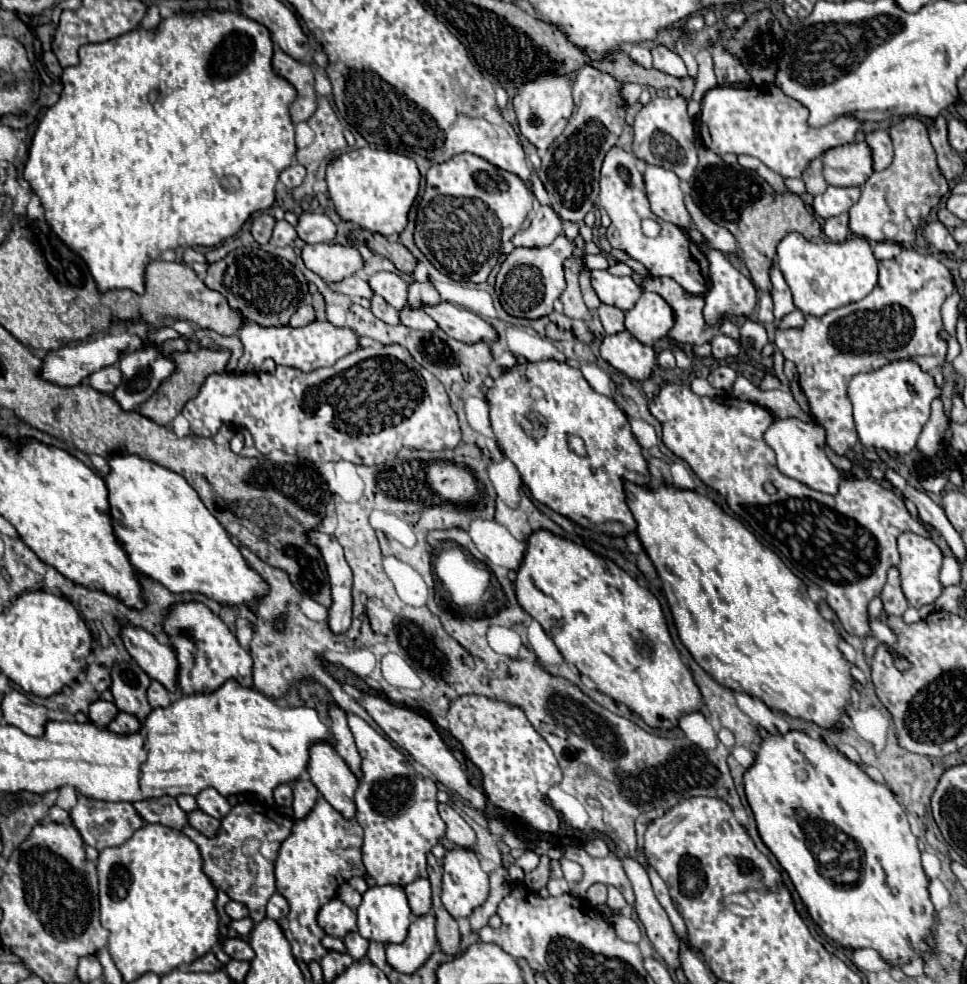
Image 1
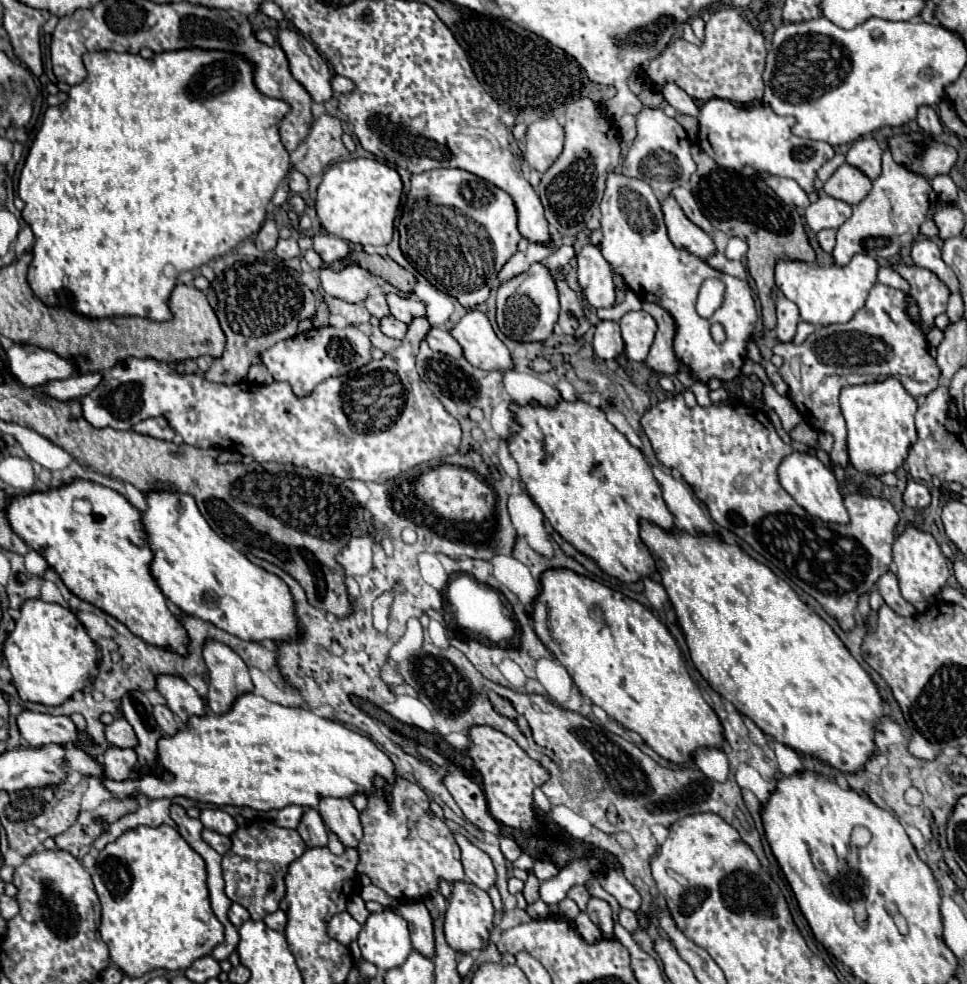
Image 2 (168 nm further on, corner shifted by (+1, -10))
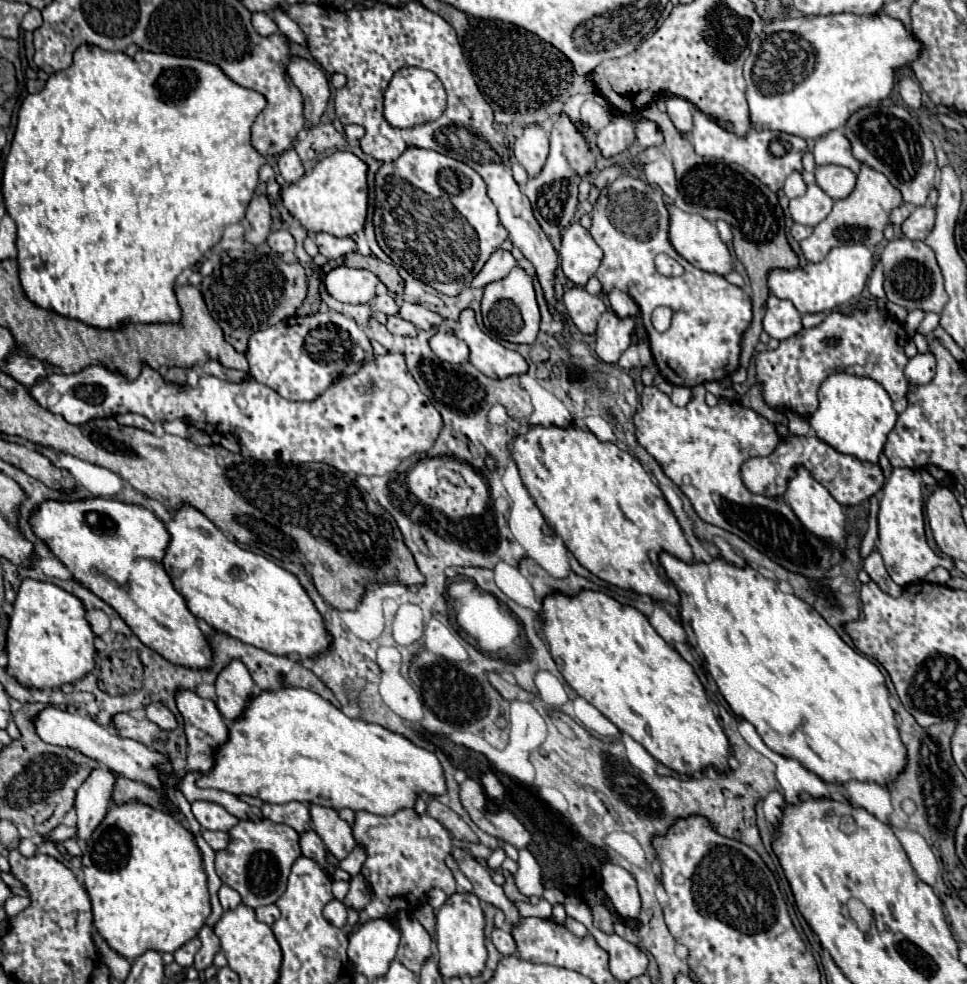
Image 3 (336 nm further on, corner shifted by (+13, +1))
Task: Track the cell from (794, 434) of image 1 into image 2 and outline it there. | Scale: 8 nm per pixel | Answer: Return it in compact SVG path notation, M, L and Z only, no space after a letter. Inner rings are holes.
M805 452L789 454L779 466L779 482L781 486L793 496L793 500L807 510L813 518L819 518L829 524L849 524L849 514L843 504L843 496L839 492L839 482L835 480L833 472L821 464L819 458L809 456Z

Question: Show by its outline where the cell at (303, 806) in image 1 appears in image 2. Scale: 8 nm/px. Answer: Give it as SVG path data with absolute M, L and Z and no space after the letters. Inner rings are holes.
M305 810L305 816L301 820L301 826L297 828L299 836L303 838L307 848L317 848L317 846L327 846L327 828L319 816L317 810Z

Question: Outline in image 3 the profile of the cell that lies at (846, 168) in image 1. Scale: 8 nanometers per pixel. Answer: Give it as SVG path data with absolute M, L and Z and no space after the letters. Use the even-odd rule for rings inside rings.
M825 165L815 167L815 179L831 199L845 199L853 191L857 175L841 165Z

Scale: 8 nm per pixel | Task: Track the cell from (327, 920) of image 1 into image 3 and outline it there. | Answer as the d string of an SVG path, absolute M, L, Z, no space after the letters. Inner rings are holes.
M333 899L333 901L329 901L329 903L325 905L323 917L325 917L331 925L335 925L335 927L343 927L345 921L347 921L347 907L345 907L341 901Z

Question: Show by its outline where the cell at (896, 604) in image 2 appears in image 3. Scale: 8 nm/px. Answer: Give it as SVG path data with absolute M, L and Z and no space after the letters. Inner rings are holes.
M873 551L865 561L863 561L863 569L869 573L869 577L881 587L881 591L885 591L887 595L891 595L891 597L901 597L901 587L897 585L897 583L893 583L891 581L891 577L887 575L887 571L885 571L885 565L883 565L883 557L877 553L877 551Z

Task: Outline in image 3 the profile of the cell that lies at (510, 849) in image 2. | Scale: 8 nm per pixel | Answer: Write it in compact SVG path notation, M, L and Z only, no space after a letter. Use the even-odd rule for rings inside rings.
M519 849L519 869L515 873L515 883L519 887L519 891L527 897L537 895L541 897L545 891L545 881L543 881L543 869L537 863L537 859L533 857L531 851L527 849Z

